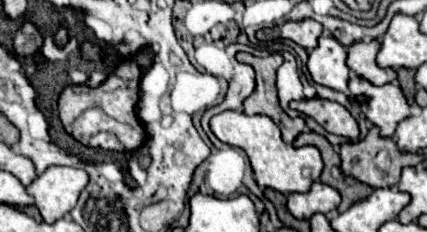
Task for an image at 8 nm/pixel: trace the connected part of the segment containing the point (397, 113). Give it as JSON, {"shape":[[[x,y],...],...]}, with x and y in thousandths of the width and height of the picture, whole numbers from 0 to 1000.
{"shape":[[[824,323],[815,349],[815,384],[824,427],[843,453],[848,487],[881,547],[890,547],[890,582],[899,591],[918,591],[927,539],[960,496],[960,453],[941,384],[923,358],[881,375],[867,349]]]}

